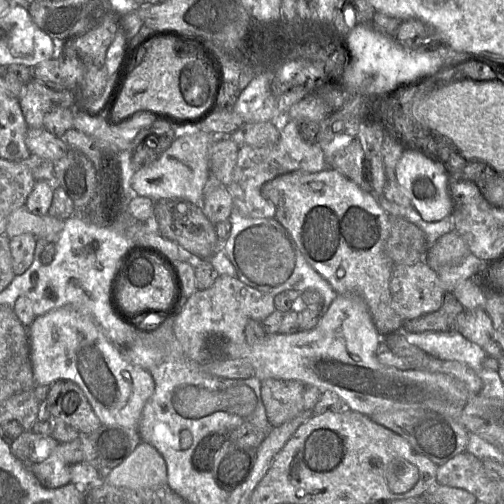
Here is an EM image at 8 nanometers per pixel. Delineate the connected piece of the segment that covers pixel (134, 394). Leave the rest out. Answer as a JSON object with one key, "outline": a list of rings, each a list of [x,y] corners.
{"outline":[[[62,307],[36,316],[27,331],[36,384],[72,381],[83,391],[103,425],[138,429],[142,410],[155,390],[154,380],[148,371],[130,363],[93,320]]]}

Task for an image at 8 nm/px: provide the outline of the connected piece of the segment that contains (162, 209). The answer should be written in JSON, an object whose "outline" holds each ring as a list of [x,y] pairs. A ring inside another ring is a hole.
{"outline":[[[169,198],[154,201],[153,223],[163,237],[202,259],[209,259],[222,249],[222,242],[217,237],[215,225],[198,205],[188,200]]]}

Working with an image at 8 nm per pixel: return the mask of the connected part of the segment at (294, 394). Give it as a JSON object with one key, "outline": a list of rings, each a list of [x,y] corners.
{"outline":[[[270,378],[261,381],[260,389],[267,419],[272,427],[278,427],[304,411],[302,383]]]}

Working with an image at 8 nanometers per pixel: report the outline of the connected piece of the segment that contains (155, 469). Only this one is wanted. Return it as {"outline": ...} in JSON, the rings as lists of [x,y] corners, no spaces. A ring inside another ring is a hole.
{"outline":[[[141,441],[135,450],[104,478],[104,482],[130,489],[165,486],[166,463],[154,447]]]}

